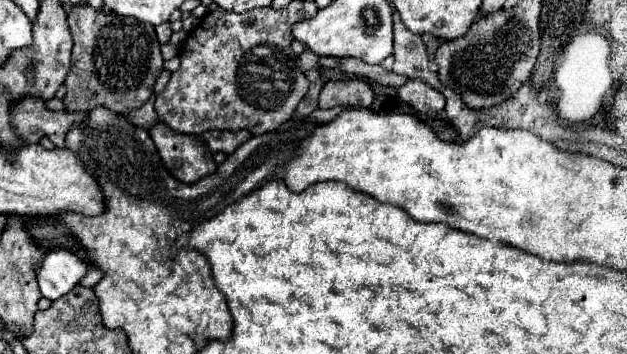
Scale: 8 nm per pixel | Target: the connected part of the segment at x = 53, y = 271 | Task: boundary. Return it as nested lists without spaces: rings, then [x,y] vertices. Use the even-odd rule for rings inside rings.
[[[52,248],[44,252],[40,264],[36,264],[40,292],[48,300],[56,300],[70,292],[86,272],[88,266],[68,248]]]

